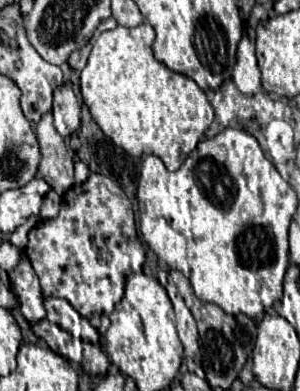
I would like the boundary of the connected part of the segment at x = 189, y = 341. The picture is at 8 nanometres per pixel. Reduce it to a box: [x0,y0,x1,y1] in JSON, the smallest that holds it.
[157,269,199,365]

